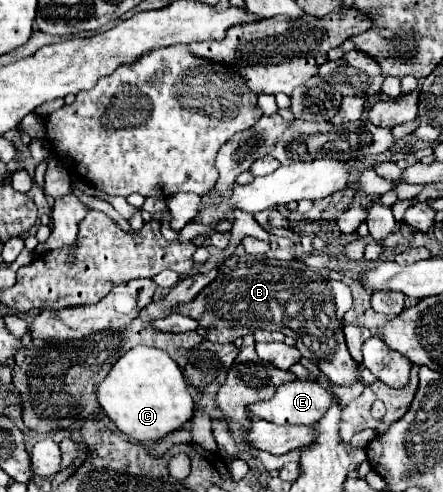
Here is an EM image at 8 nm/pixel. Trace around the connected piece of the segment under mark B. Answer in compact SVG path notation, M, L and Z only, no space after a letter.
M260 260L246 262L242 266L236 266L232 270L220 272L214 282L210 282L200 294L186 304L178 304L174 308L176 314L190 316L198 320L200 326L206 328L206 338L210 342L234 342L236 338L244 334L252 334L254 330L282 330L286 336L292 336L296 340L296 346L300 354L308 360L312 360L318 370L336 386L352 386L358 382L358 364L350 356L342 332L342 318L352 306L352 292L350 288L330 276L330 272L324 270L292 270L292 268L282 268L282 266L272 266Z

